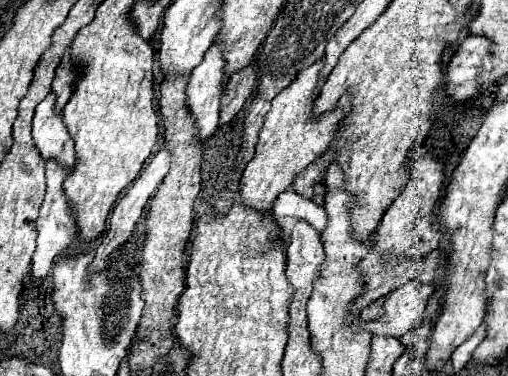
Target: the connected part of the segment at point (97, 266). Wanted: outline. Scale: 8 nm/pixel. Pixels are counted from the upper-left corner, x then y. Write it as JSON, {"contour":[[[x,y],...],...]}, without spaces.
{"contour":[[[161,148],[161,150],[159,150],[159,154],[151,158],[151,162],[147,164],[147,168],[143,168],[143,172],[135,178],[135,182],[131,184],[131,188],[127,190],[127,194],[125,194],[125,196],[119,200],[119,204],[113,208],[113,214],[111,214],[111,220],[109,220],[107,234],[103,234],[101,244],[99,244],[97,252],[95,252],[95,258],[93,258],[91,266],[89,266],[89,272],[91,272],[91,274],[93,274],[93,272],[99,272],[99,270],[103,270],[103,268],[107,266],[107,260],[109,260],[109,256],[113,254],[113,250],[115,250],[115,248],[119,248],[121,244],[125,244],[125,242],[127,242],[127,238],[131,236],[131,232],[135,230],[135,224],[137,224],[137,220],[141,218],[143,208],[147,206],[149,198],[153,196],[153,192],[157,190],[157,186],[161,184],[161,180],[165,178],[165,174],[167,174],[167,170],[169,170],[169,162],[171,162],[171,158],[169,158],[169,156],[171,156],[171,154],[169,154],[169,150],[167,150],[167,148]]]}

